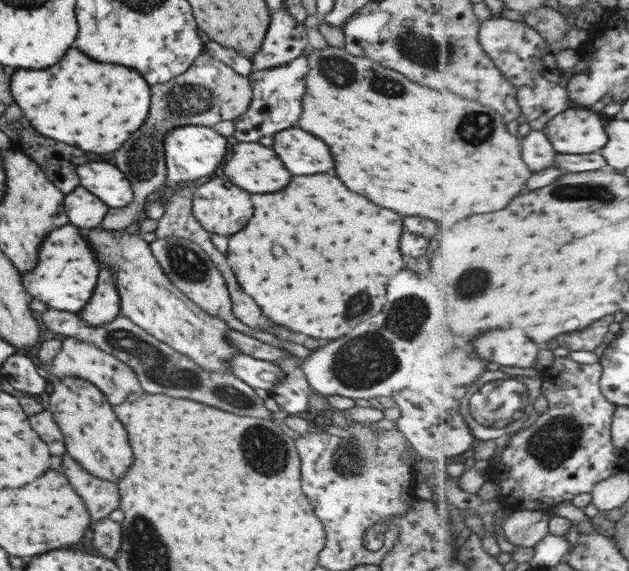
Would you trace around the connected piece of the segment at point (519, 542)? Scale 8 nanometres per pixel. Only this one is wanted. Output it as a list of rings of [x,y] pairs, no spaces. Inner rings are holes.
[[[553,510],[514,511],[502,520],[506,538],[515,546],[535,547],[551,533]]]

